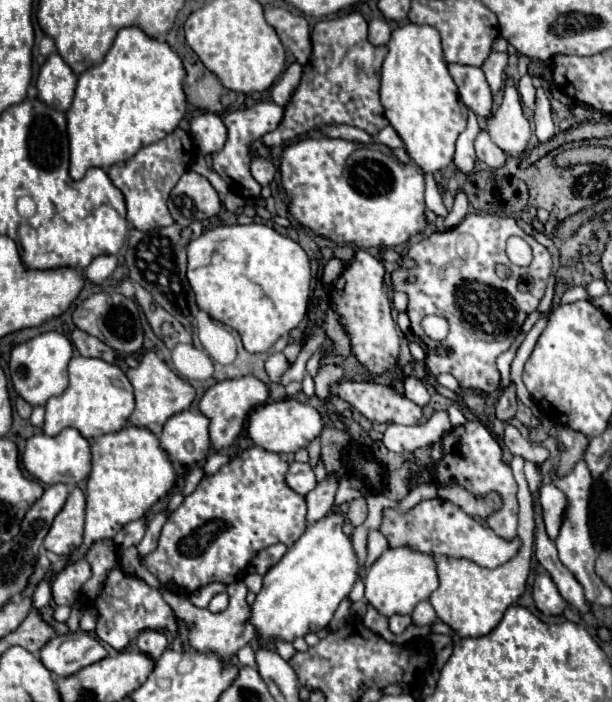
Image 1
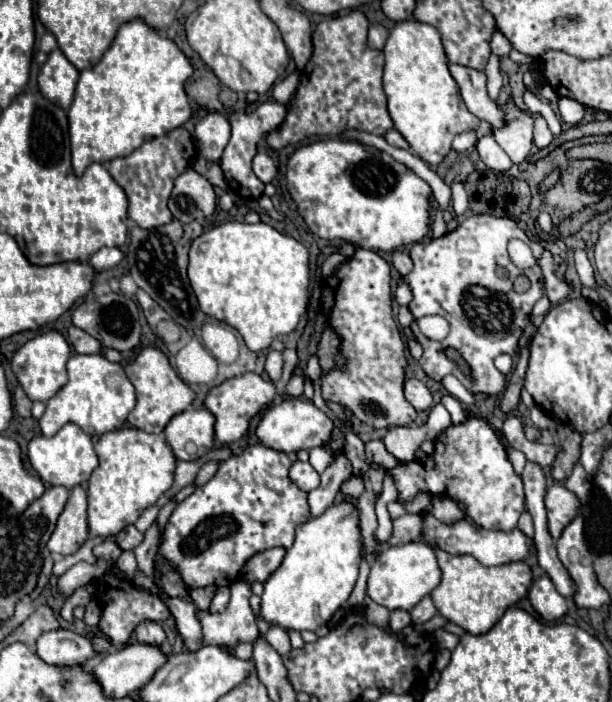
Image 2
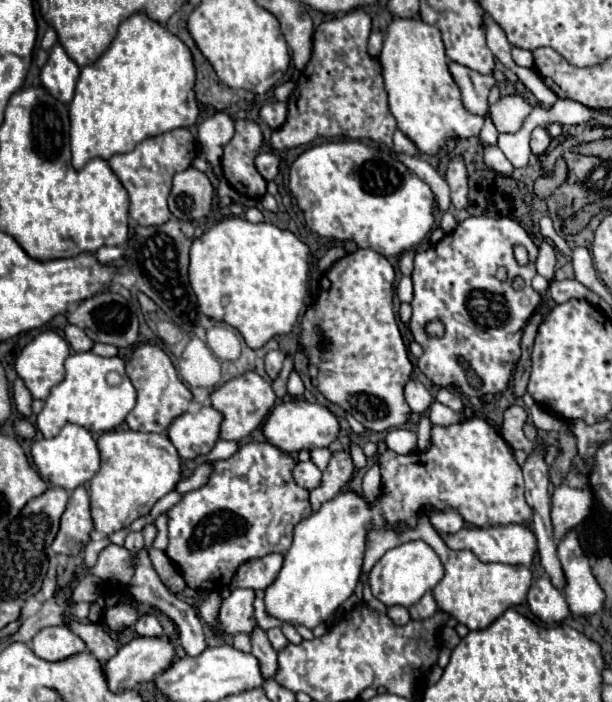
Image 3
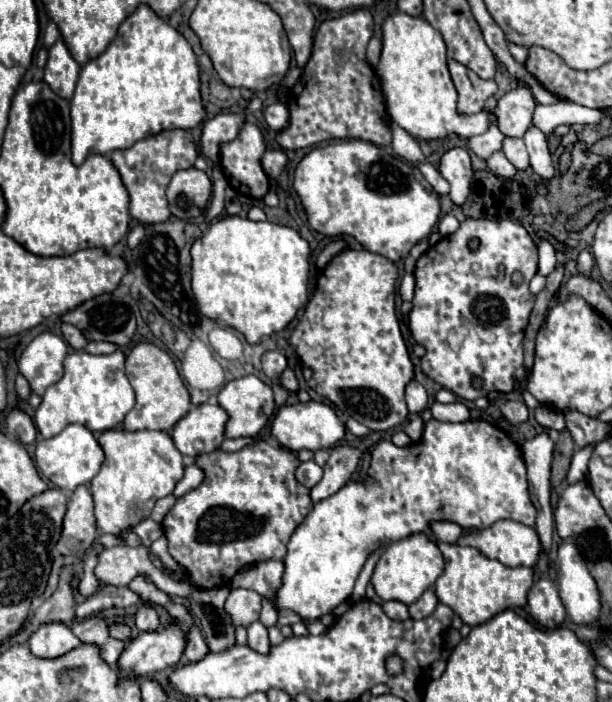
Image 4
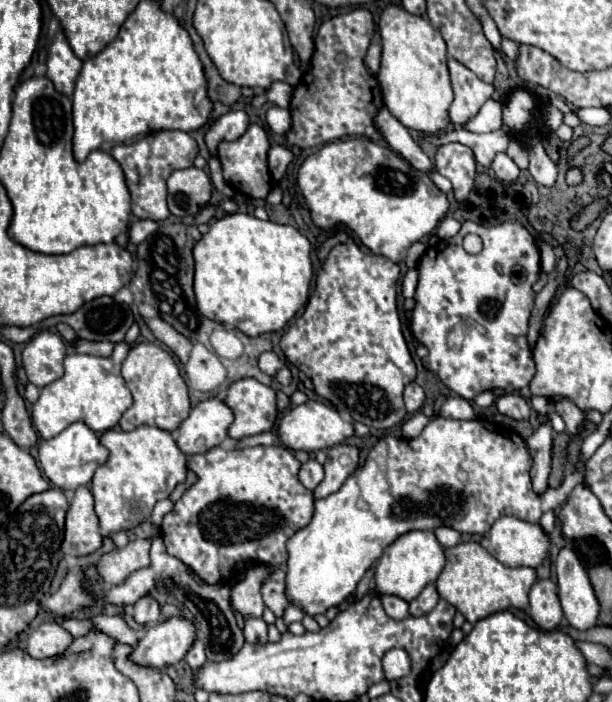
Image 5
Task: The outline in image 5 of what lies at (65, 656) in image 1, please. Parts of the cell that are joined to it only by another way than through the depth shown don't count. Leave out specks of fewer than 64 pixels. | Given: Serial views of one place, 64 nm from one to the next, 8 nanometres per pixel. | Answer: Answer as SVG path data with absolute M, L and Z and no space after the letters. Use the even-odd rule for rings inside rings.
M42 622L26 638L26 650L32 658L52 658L64 654L74 642L74 636L56 622Z

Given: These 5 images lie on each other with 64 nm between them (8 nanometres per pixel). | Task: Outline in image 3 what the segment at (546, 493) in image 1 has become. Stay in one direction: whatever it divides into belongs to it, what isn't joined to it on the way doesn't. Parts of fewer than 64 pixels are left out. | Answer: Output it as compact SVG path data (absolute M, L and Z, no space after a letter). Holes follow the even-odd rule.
M560 484L554 488L552 498L550 498L550 516L552 516L552 526L554 526L554 538L560 540L564 538L564 532L568 528L580 526L580 522L590 514L592 506L592 492L590 488L568 488L566 484Z

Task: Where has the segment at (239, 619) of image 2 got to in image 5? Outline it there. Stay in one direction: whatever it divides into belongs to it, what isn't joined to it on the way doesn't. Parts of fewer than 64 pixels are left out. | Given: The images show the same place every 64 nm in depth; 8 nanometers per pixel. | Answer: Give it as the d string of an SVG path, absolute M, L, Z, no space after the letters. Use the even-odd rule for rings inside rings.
M254 566L246 570L246 576L242 582L234 584L230 592L230 604L236 612L240 612L244 618L260 618L264 610L264 600L260 596L260 584L264 582L264 576L268 576L270 566Z

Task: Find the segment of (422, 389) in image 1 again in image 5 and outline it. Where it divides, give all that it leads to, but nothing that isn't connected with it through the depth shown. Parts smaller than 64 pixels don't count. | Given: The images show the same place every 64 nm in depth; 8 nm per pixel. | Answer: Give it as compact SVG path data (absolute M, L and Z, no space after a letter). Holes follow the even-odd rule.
M410 382L406 386L406 390L404 390L404 402L406 402L406 410L410 414L418 412L422 408L422 404L424 404L424 390L416 382Z

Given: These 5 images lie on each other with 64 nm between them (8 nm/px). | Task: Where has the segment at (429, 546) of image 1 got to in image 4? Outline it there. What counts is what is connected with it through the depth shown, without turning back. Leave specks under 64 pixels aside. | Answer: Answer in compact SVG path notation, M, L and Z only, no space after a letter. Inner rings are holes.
M500 520L490 528L466 532L456 544L472 546L504 566L534 566L542 548L536 530L514 520Z

